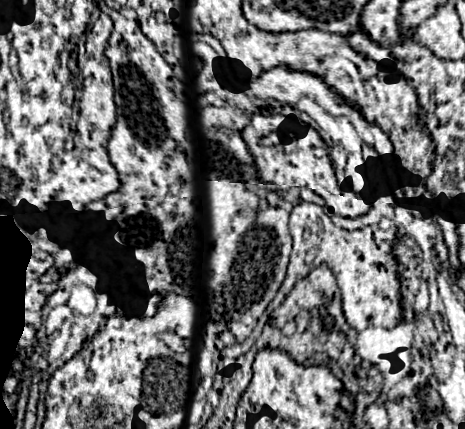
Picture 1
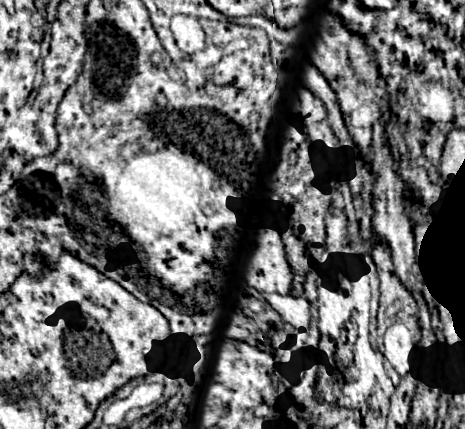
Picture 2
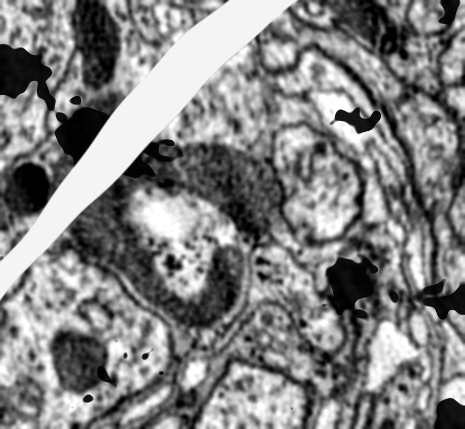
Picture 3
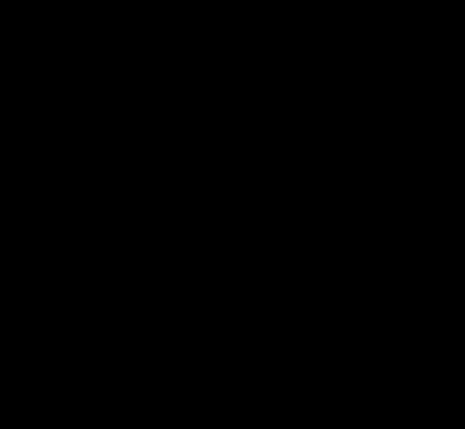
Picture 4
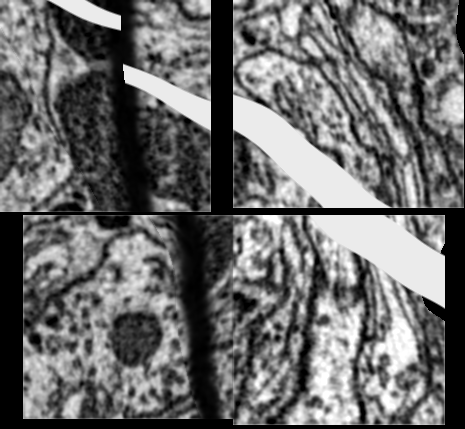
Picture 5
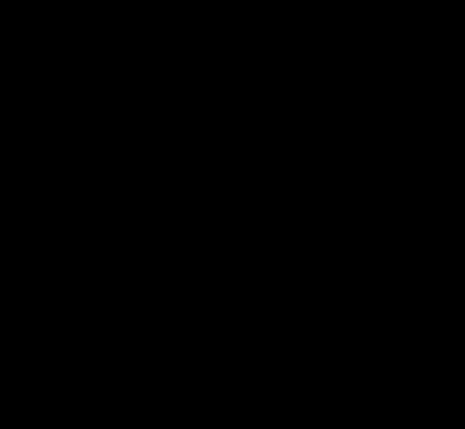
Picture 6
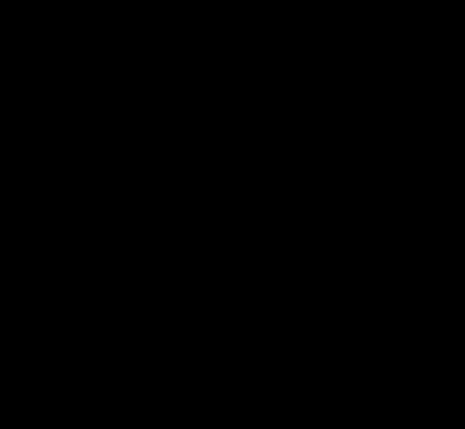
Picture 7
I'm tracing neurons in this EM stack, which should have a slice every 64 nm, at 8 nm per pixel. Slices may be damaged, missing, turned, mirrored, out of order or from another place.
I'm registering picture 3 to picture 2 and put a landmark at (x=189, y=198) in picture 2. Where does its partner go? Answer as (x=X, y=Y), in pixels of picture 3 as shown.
(x=195, y=221)

